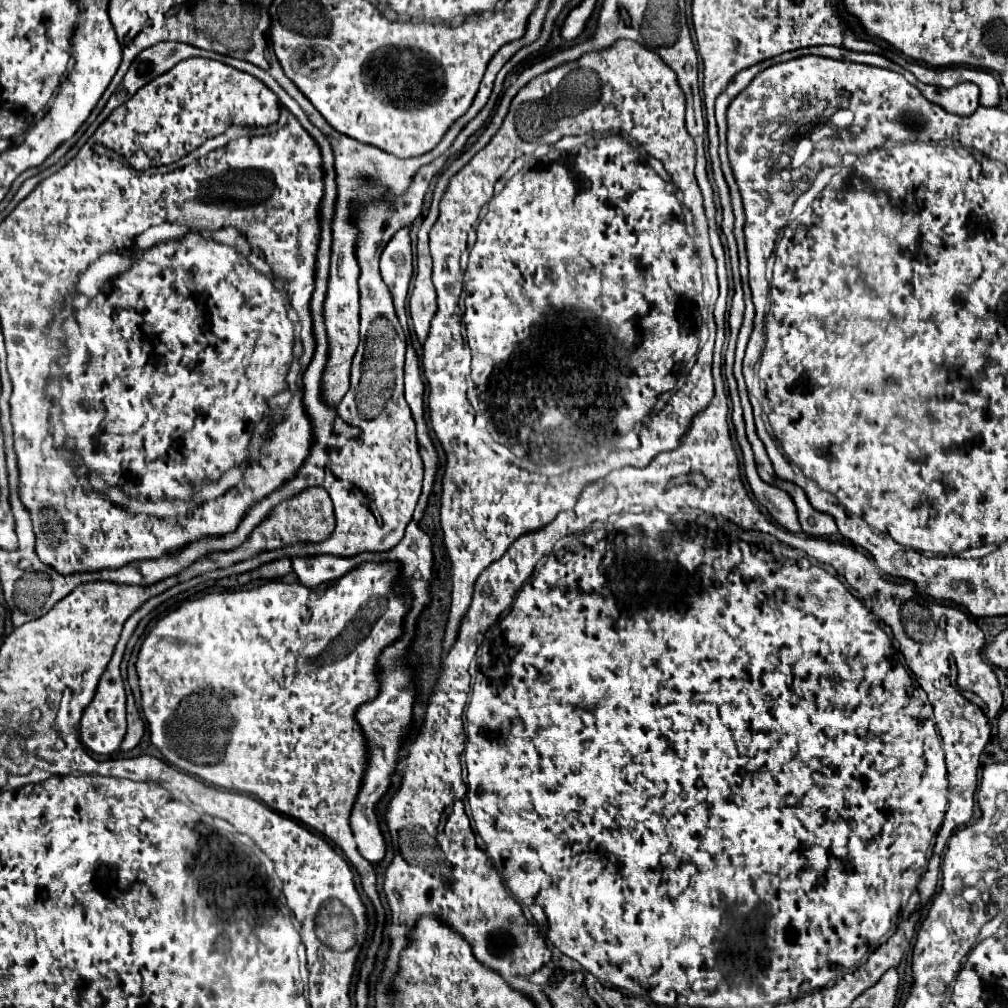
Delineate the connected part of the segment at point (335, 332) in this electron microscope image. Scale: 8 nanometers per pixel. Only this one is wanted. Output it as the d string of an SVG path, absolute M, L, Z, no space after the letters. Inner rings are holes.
M271 70L271 76L279 82L279 86L285 92L291 94L291 98L295 98L299 102L299 106L307 112L309 120L321 130L319 148L321 148L321 142L329 138L329 142L333 144L333 152L335 152L339 196L337 196L337 212L333 218L331 276L329 276L329 292L327 292L327 300L325 300L325 324L327 324L327 334L329 334L329 362L327 362L327 370L323 374L323 396L325 396L325 400L329 400L335 406L349 390L349 368L351 368L351 360L357 350L357 344L359 344L359 290L357 290L359 266L357 266L357 254L355 254L355 244L357 244L357 234L359 234L357 214L363 206L365 196L375 200L375 196L373 196L375 186L385 188L385 200L389 204L393 200L397 200L399 196L407 194L413 174L417 174L417 170L421 166L433 162L433 158L441 156L443 152L437 146L423 156L403 160L403 158L395 158L393 154L387 154L375 146L367 146L353 138L347 138L347 136L339 134L337 130L333 130L325 122L325 118L321 118L321 114L317 114L317 110L313 110L313 106L309 106L309 100L303 98L301 90L297 90L297 86L283 74L283 70ZM363 188L367 188L367 192L363 192Z

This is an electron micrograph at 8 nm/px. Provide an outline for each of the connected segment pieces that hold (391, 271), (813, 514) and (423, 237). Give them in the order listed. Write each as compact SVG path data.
M401 228L381 254L381 278L387 282L401 324L407 324L405 300L411 274L413 274L413 258L411 258L409 228Z
M787 484L787 494L793 498L793 502L797 506L799 522L803 526L803 532L807 532L809 536L817 536L817 538L819 536L829 536L829 534L835 534L837 532L837 526L835 526L833 516L813 510L813 506L809 504L805 492L799 486Z
M449 168L443 176L441 182L435 188L433 194L433 204L431 210L427 214L427 218L423 220L419 234L417 234L417 276L415 276L415 288L413 294L409 298L409 314L413 320L413 328L415 334L419 338L419 342L423 344L427 334L429 334L429 324L437 312L437 302L435 302L435 286L431 282L431 254L429 254L429 230L437 220L437 204L439 198L443 196L445 188L447 188L447 178L455 174L455 168Z

